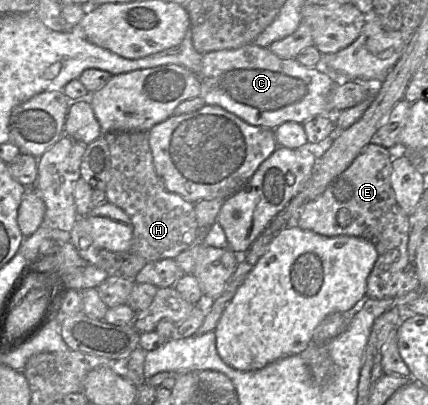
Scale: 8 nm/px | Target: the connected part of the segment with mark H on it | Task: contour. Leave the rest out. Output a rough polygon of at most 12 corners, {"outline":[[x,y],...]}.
{"outline":[[105,132],[106,200],[133,224],[129,254],[174,259],[195,206],[155,172],[148,132]]}

